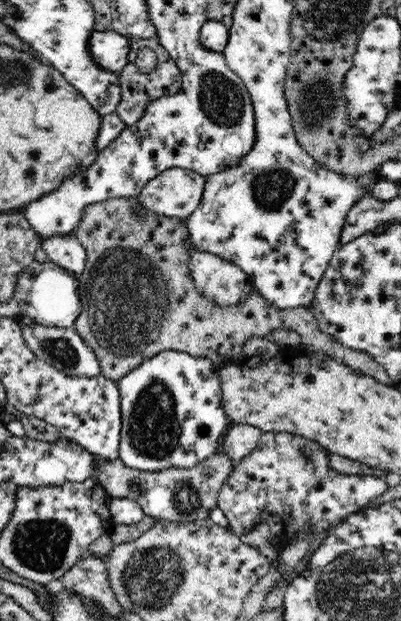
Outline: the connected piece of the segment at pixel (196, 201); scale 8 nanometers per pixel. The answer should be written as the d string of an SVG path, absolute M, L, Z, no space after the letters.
M181 168L164 170L156 178L148 181L148 184L144 186L140 194L136 197L137 202L133 204L133 210L130 212L133 213L134 220L136 207L143 208L143 210L147 210L147 212L151 212L152 214L161 214L168 218L179 218L179 222L184 223L184 229L186 229L188 218L191 217L191 214L195 212L200 204L202 190L204 190L206 181L207 177L193 170Z

